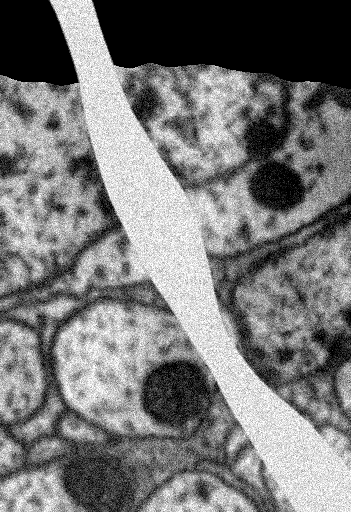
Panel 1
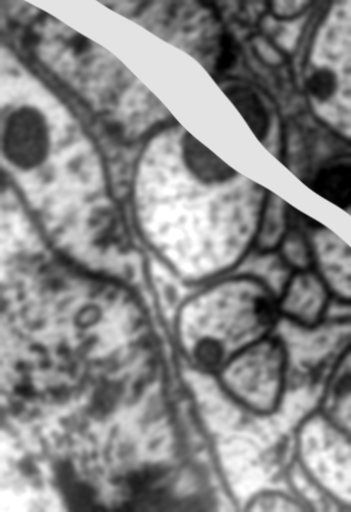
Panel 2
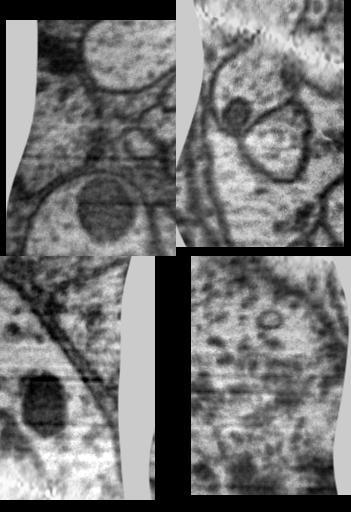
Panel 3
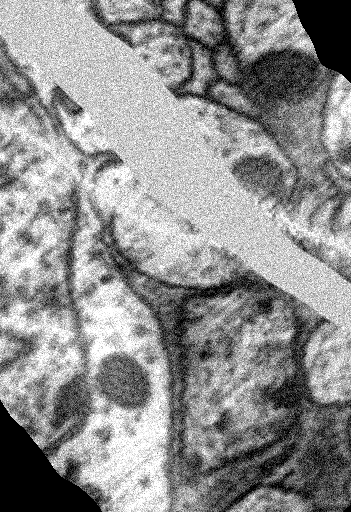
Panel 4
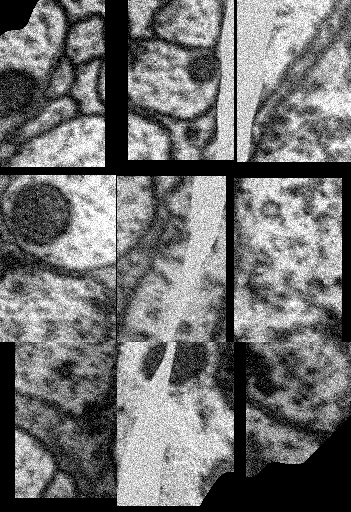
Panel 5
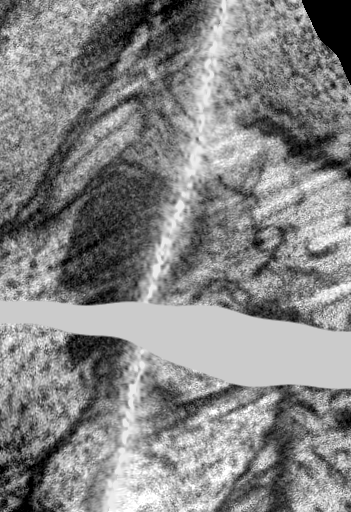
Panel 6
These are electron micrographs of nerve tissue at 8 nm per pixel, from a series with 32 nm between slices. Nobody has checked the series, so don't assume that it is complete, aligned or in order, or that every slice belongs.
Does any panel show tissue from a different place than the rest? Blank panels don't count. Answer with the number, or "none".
6

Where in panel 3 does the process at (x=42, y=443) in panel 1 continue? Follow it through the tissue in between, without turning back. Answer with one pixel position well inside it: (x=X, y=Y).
(x=335, y=29)

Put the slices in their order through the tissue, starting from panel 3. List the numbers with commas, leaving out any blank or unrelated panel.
3, 2, 5, 4, 1

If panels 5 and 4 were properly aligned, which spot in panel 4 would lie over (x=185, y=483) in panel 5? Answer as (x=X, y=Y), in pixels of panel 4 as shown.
(x=126, y=506)

